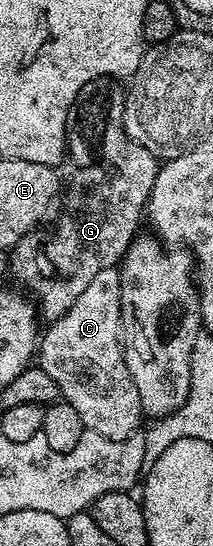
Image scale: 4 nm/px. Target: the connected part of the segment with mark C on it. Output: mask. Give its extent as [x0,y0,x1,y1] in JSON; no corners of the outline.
[37,268,145,443]

